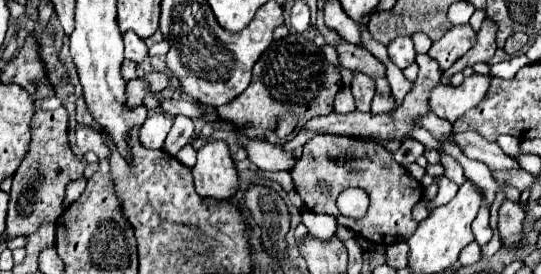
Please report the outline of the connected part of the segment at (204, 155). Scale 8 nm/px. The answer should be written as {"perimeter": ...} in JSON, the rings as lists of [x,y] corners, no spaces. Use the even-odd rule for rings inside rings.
{"perimeter":[[[207,142],[193,166],[195,190],[201,198],[229,200],[239,190],[239,172],[225,142]]]}

